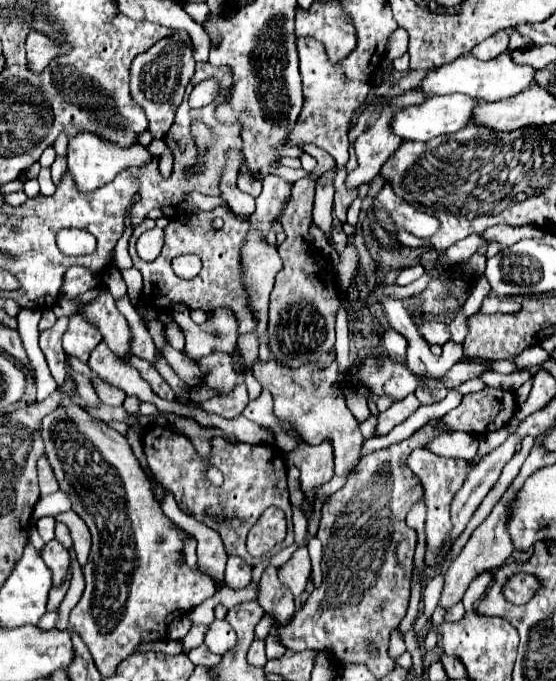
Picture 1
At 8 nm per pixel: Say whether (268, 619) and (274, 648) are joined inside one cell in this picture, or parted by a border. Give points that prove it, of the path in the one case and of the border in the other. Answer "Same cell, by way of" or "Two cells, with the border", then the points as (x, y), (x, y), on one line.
Two cells, with the border (265, 639), (269, 635), (272, 626), (276, 623)

